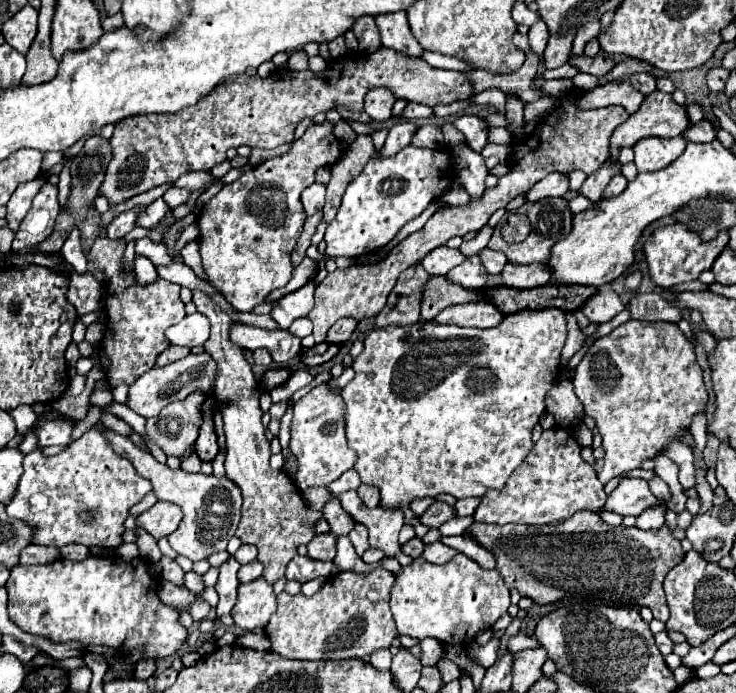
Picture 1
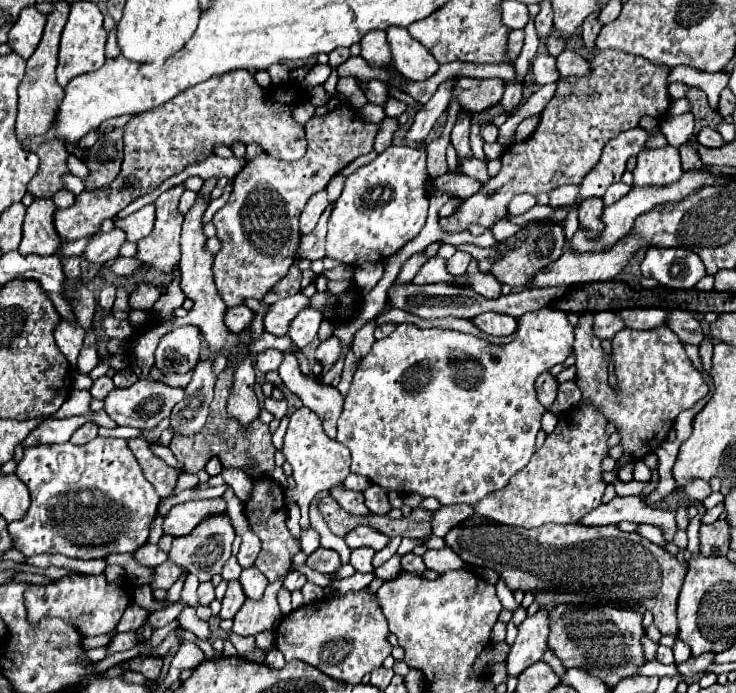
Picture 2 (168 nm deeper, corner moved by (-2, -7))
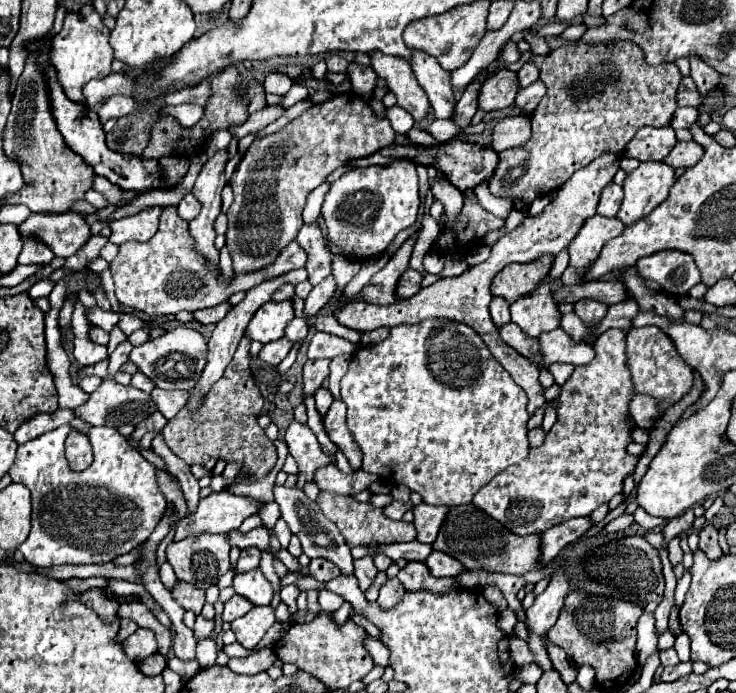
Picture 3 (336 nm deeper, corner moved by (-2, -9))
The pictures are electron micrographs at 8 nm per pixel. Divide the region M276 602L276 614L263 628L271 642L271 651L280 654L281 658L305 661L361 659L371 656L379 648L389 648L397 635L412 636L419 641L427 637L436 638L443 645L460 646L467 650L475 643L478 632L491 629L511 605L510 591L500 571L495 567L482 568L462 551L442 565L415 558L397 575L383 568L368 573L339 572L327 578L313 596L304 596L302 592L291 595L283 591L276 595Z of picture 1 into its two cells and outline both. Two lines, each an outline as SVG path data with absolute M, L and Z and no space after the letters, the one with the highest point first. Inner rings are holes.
M457 552L452 560L434 565L415 558L396 575L391 590L390 608L399 635L412 636L419 641L431 637L443 645L469 649L481 630L491 629L511 605L510 591L497 568L484 569L482 565Z
M378 568L368 573L356 572L339 572L326 579L322 588L313 596L304 596L302 592L296 595L291 595L283 591L276 595L277 611L274 616L270 618L264 629L264 633L271 642L271 651L280 654L281 658L305 660L305 661L323 661L323 660L345 660L348 658L364 658L371 656L372 652L379 650L379 648L389 648L394 640L394 637L399 635L397 626L395 624L393 614L390 608L391 590L393 590L394 583L396 582L396 575L383 568Z

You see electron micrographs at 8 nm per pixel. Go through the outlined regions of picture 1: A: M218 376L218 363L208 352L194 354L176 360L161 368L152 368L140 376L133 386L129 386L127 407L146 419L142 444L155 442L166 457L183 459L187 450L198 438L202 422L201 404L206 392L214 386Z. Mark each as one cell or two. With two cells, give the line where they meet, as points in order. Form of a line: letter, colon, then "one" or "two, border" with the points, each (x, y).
A: two, border (205, 393), (197, 388), (184, 399), (170, 402), (156, 415), (146, 419)

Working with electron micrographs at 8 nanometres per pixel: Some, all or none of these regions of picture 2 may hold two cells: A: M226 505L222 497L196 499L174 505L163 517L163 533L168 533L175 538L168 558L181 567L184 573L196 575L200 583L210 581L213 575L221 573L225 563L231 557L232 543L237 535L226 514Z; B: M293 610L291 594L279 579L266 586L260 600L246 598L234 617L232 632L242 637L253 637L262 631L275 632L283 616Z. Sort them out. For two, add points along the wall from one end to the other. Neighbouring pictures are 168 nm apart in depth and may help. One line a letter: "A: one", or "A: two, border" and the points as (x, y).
A: two, border (225, 515), (215, 515), (207, 518), (186, 535), (175, 538)
B: two, border (283, 586), (276, 594), (277, 605), (282, 616)

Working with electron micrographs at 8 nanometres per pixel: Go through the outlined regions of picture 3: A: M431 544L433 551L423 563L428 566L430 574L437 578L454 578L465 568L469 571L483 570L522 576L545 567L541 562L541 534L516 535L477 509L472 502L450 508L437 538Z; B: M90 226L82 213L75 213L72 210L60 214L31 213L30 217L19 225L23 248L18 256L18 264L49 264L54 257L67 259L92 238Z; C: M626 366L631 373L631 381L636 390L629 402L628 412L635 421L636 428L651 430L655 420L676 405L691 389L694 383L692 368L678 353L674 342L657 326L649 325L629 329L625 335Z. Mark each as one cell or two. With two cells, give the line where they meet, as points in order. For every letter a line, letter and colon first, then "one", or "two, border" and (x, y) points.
A: two, border (433, 550), (441, 550), (450, 554), (465, 567)
B: two, border (23, 238), (29, 236), (38, 238), (55, 256)
C: two, border (636, 394), (639, 392), (651, 396), (661, 413)

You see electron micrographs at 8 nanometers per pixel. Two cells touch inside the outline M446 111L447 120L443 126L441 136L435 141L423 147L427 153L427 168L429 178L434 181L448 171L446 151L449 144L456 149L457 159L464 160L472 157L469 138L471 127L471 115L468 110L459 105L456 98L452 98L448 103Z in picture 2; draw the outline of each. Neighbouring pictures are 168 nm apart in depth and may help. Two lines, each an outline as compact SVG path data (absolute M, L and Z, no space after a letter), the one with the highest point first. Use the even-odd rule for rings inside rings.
M452 98L448 103L446 111L447 120L445 126L443 126L441 136L435 141L423 147L427 153L427 168L429 178L434 181L437 177L442 176L448 171L448 163L446 159L446 151L450 141L450 133L454 129L454 123L456 123L456 117L458 111L461 111L462 107L459 105L459 101L456 98Z
M462 108L461 111L458 111L454 129L450 133L450 141L453 149L456 149L457 159L459 161L473 156L468 138L470 135L470 127L471 115L468 113L468 110Z

